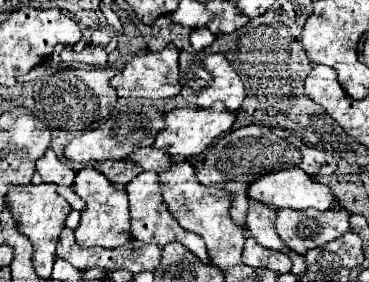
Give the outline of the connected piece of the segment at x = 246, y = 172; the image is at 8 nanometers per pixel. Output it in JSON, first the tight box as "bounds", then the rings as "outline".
{"bounds":[198,125,336,225],"outline":[[[250,125],[250,127],[230,131],[224,137],[214,141],[214,145],[206,151],[206,159],[202,161],[202,167],[198,171],[198,181],[202,185],[218,185],[222,189],[228,189],[236,197],[232,203],[230,215],[238,225],[244,225],[244,217],[250,201],[248,183],[256,181],[256,177],[262,177],[270,171],[280,171],[288,167],[300,167],[314,177],[314,175],[330,175],[336,169],[336,161],[330,153],[304,145],[288,129]]]}

